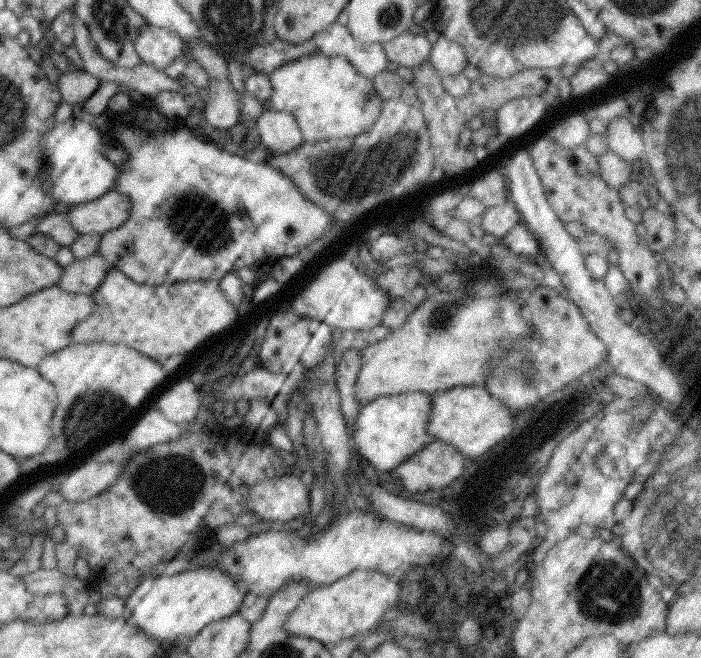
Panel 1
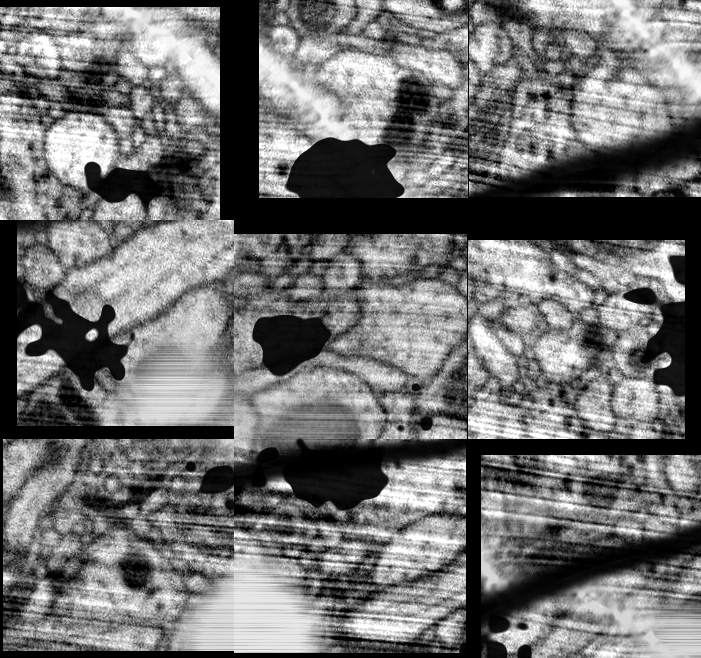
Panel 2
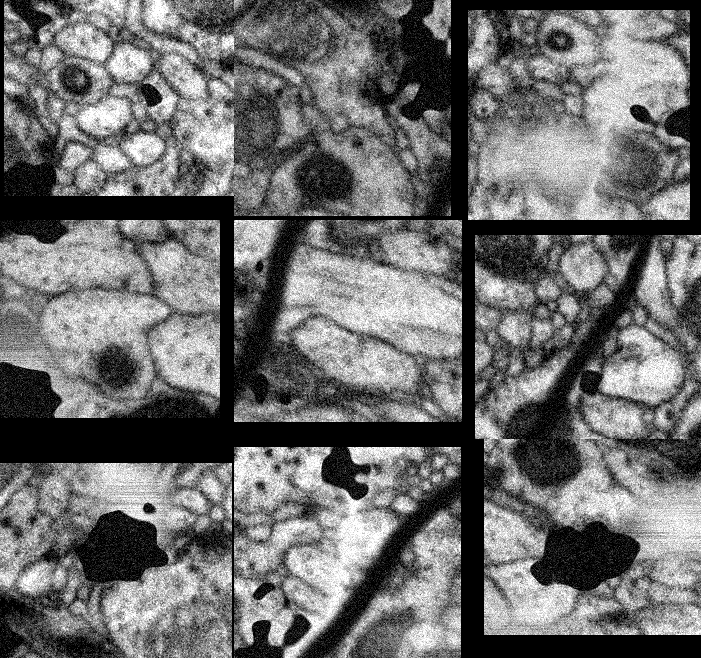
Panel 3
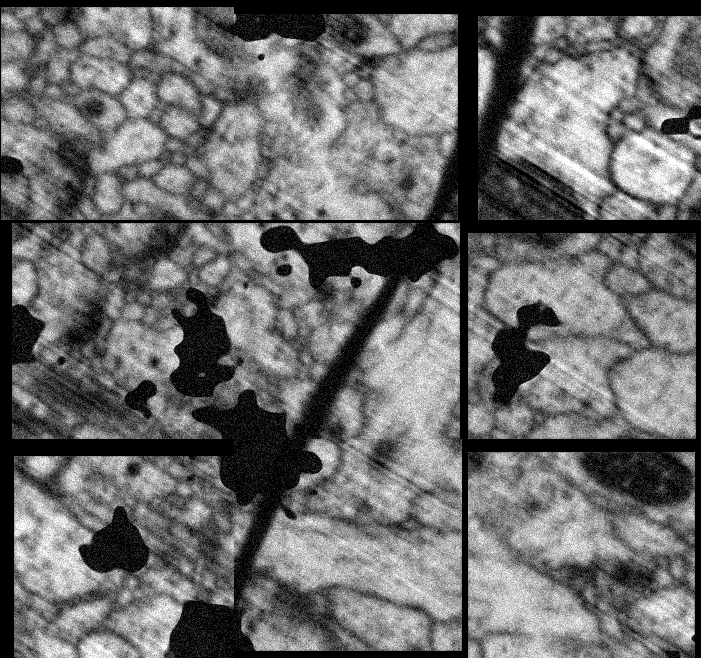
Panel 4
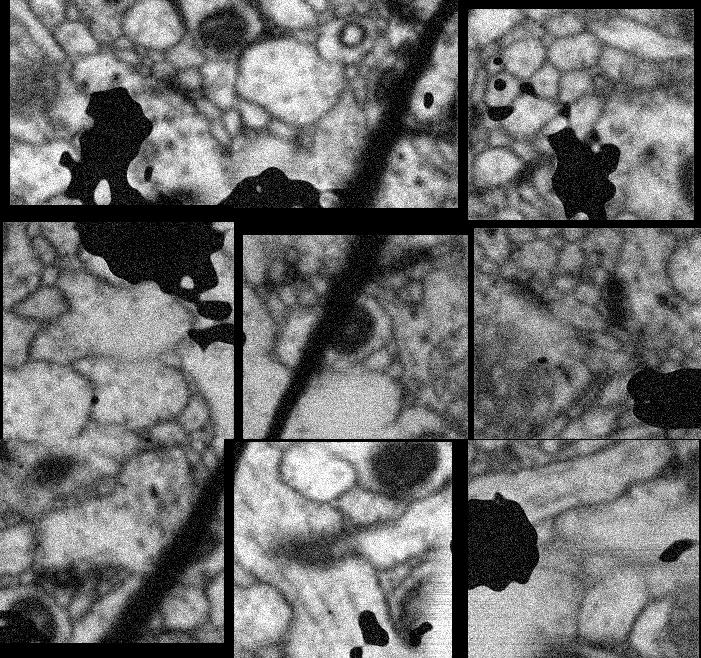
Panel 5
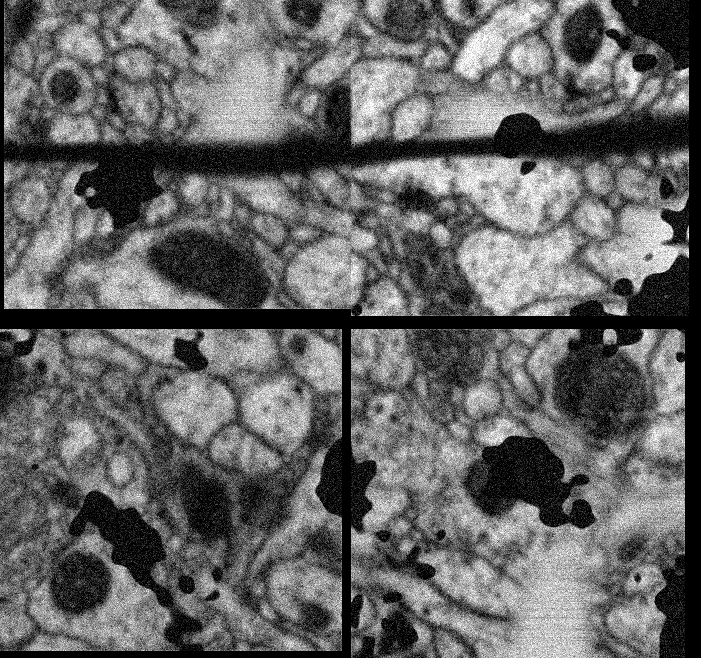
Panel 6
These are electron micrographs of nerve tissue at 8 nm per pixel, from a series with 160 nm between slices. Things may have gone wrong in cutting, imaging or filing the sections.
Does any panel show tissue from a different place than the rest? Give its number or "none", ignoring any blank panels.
none

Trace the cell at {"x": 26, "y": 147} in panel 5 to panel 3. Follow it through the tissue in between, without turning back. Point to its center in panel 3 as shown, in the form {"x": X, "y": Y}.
{"x": 646, "y": 371}

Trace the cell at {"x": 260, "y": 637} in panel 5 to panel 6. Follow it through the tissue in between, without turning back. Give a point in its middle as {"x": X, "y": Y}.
{"x": 317, "y": 598}

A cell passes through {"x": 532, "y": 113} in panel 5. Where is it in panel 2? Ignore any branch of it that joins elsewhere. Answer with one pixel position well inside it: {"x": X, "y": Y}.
{"x": 635, "y": 400}

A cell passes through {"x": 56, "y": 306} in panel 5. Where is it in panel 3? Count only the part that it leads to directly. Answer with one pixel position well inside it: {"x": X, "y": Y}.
{"x": 141, "y": 226}

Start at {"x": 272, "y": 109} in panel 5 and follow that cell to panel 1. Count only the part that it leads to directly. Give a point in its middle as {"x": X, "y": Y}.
{"x": 327, "y": 99}

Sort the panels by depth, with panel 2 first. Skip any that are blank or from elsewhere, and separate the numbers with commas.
2, 6, 1, 3, 4, 5

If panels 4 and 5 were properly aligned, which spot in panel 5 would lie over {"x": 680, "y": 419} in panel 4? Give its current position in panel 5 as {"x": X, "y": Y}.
{"x": 14, "y": 434}

